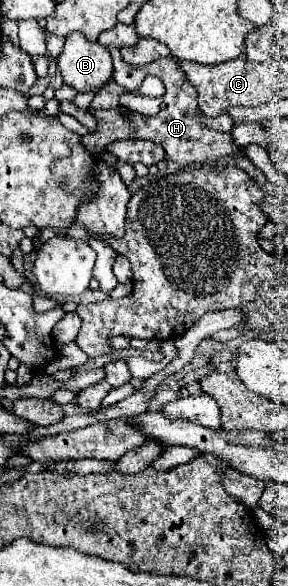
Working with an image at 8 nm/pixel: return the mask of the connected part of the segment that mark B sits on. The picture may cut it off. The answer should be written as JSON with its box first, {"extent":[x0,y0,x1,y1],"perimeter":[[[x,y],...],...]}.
{"extent":[58,32,112,92],"perimeter":[[[72,32],[72,36],[66,36],[58,68],[64,82],[78,92],[94,90],[112,78],[112,56],[108,48],[86,40],[80,32]]]}

